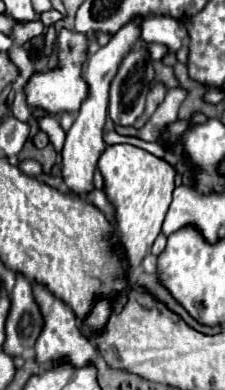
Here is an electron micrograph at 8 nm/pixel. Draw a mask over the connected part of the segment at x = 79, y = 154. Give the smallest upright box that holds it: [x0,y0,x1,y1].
[61,18,139,196]

